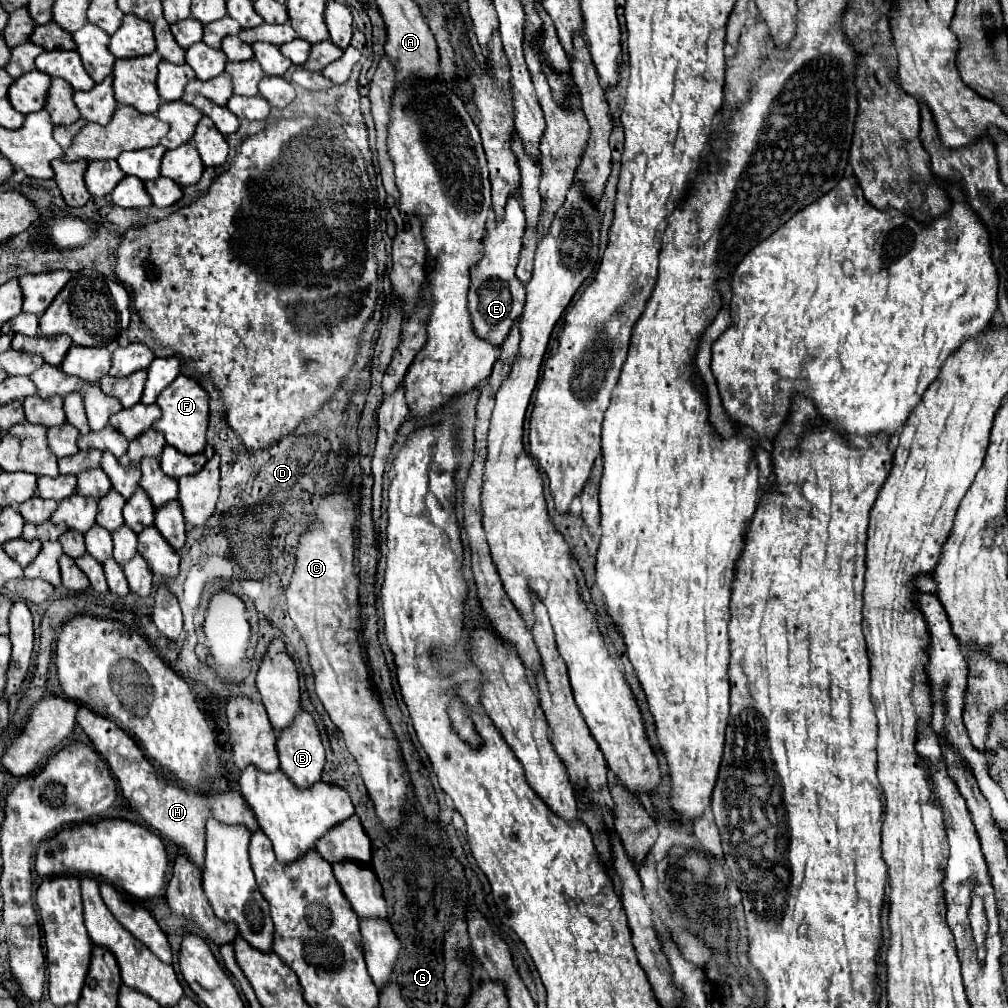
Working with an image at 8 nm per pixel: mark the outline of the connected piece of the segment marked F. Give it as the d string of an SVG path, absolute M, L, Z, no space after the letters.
M180 374L168 388L162 390L158 396L158 406L162 410L162 418L152 424L152 428L164 432L166 442L174 446L178 452L186 454L200 454L204 452L206 444L206 426L208 426L208 392L200 388L200 384L194 378L188 378Z

